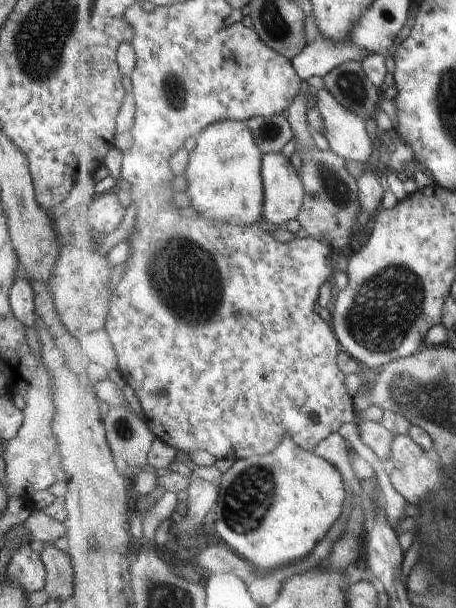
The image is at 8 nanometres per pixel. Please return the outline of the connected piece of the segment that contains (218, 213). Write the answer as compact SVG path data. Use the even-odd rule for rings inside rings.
M249 121L216 123L198 137L197 146L191 154L186 175L187 192L200 216L238 225L252 225L265 220L264 153L249 128Z

